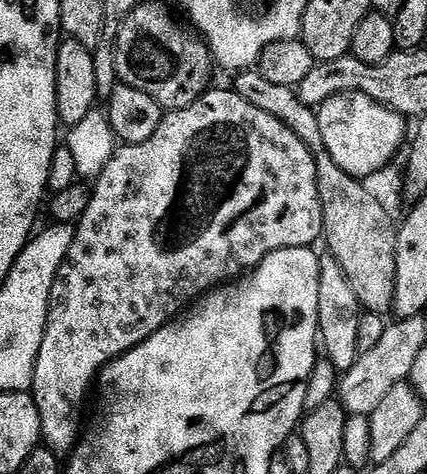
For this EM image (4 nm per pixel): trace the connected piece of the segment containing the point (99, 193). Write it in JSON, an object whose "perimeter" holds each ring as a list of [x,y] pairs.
{"perimeter":[[[233,89],[215,90],[208,90],[207,94],[202,95],[197,102],[185,109],[164,114],[157,133],[153,133],[149,141],[120,146],[115,156],[109,161],[109,165],[105,165],[103,172],[94,180],[89,209],[85,209],[85,213],[79,218],[75,227],[75,240],[69,249],[63,268],[59,271],[61,281],[56,282],[51,291],[47,332],[39,350],[39,359],[35,363],[33,398],[41,417],[41,429],[43,430],[41,439],[50,450],[56,453],[74,449],[75,442],[79,439],[79,426],[83,423],[83,406],[87,403],[87,394],[90,393],[95,378],[98,375],[100,378],[104,368],[114,363],[119,356],[126,355],[128,351],[139,346],[153,333],[160,331],[184,308],[194,304],[208,291],[213,291],[228,281],[240,278],[261,261],[265,261],[269,253],[277,249],[293,249],[294,247],[314,248],[315,242],[318,239],[320,242],[324,238],[323,210],[317,189],[315,156],[309,153],[309,149],[305,149],[305,145],[293,133],[293,129],[277,121],[277,117],[265,113],[265,109],[257,109],[257,105],[253,105]]]}

